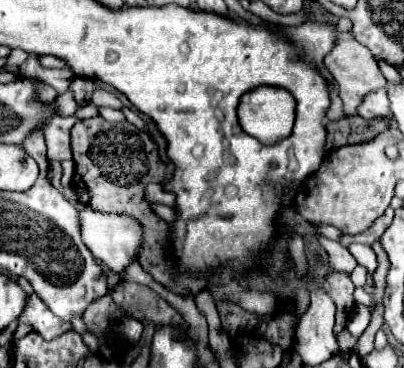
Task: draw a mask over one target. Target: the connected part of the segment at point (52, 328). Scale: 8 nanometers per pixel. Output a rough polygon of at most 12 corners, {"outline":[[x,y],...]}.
{"outline":[[29,297],[19,323],[51,341],[71,329],[37,297]]}

